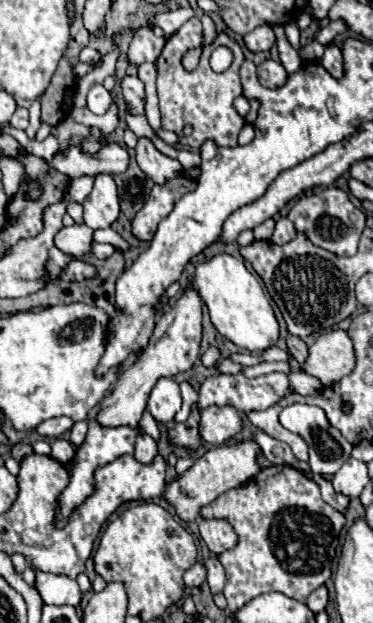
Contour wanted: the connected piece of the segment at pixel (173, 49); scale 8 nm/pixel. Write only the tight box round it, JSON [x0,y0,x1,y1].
[156,18,244,148]

